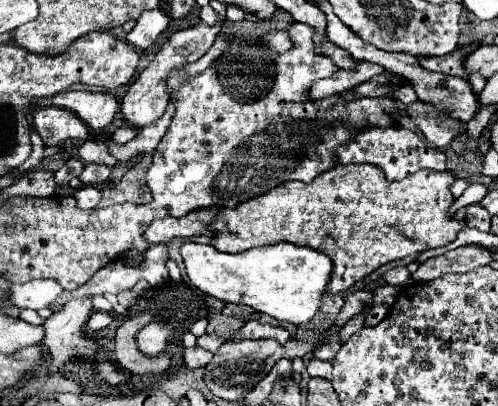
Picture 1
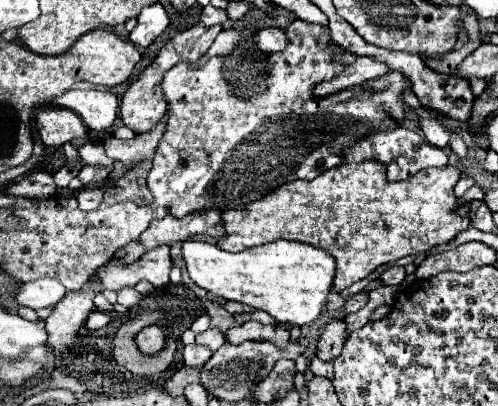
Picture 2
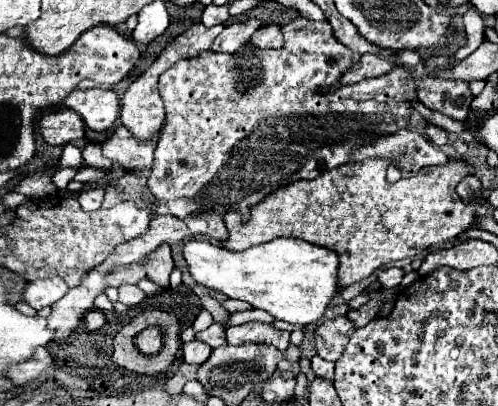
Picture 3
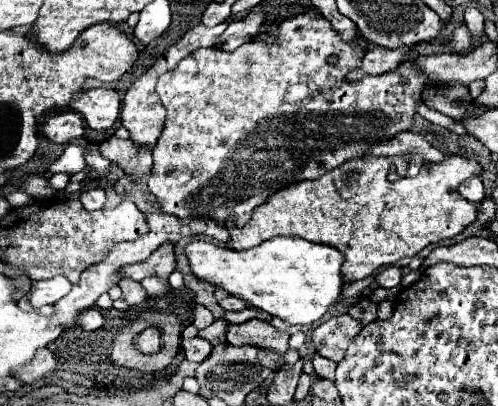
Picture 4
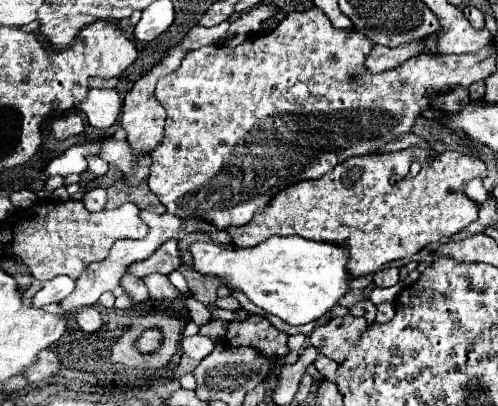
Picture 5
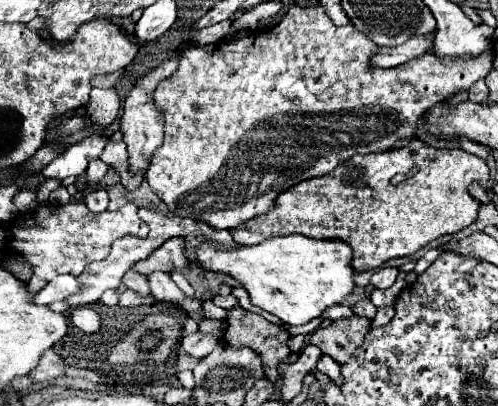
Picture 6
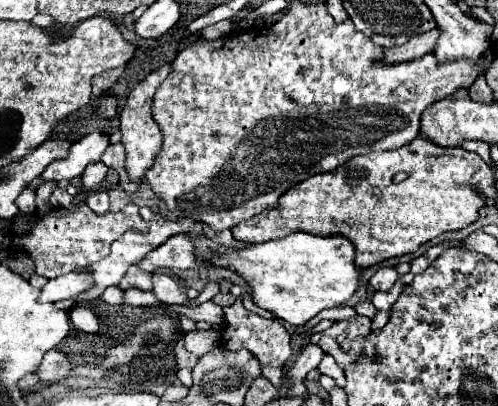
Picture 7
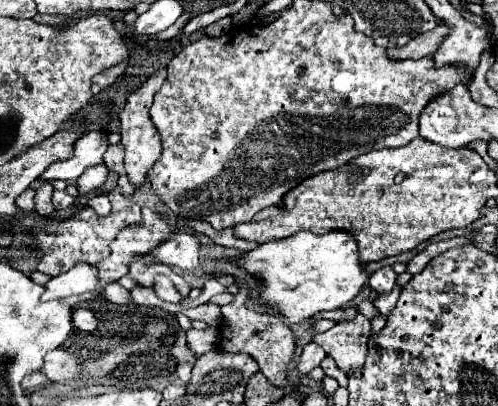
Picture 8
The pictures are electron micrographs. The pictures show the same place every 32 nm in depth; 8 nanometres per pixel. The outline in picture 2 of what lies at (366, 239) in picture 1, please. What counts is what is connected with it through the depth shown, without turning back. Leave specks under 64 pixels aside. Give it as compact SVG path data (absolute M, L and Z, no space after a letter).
M370 160L340 164L340 168L330 168L316 180L284 184L264 196L264 200L254 200L248 208L224 210L226 236L218 238L216 246L226 252L242 252L284 238L322 248L336 260L332 292L342 292L378 266L428 252L466 230L470 218L458 214L458 198L452 192L458 178L460 170L446 166L426 168L406 180L388 182L382 164Z

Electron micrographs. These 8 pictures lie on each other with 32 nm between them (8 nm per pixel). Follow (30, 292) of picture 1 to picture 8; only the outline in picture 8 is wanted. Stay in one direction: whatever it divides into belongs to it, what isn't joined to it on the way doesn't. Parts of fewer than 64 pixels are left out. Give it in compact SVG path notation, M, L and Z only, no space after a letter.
M76 264L76 268L56 276L56 278L50 278L40 300L44 300L44 302L46 300L62 300L72 294L90 292L96 288L96 282L98 282L96 268L92 268L90 264Z

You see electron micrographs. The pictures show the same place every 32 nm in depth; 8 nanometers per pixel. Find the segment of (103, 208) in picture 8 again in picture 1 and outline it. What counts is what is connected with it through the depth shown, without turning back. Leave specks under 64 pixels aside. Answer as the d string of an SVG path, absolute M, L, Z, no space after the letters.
M82 186L76 190L74 194L76 202L78 202L78 208L84 208L84 210L92 210L96 208L96 204L100 202L100 190L92 188L92 186Z

